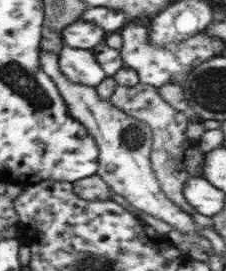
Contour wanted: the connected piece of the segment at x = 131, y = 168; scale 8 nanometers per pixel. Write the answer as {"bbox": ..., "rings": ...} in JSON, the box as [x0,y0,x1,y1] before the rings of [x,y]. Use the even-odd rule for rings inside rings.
{"bbox":[41,48,200,235],"rings":[[[41,48],[42,71],[57,86],[60,96],[68,105],[70,114],[86,127],[88,134],[96,141],[99,148],[97,175],[101,181],[117,195],[127,199],[133,207],[166,221],[173,226],[174,230],[189,235],[200,235],[200,228],[197,229],[189,214],[175,205],[160,188],[150,162],[153,143],[152,129],[144,121],[132,118],[108,100],[101,99],[96,87],[73,83],[67,79],[59,67],[58,57],[59,54]]]}

